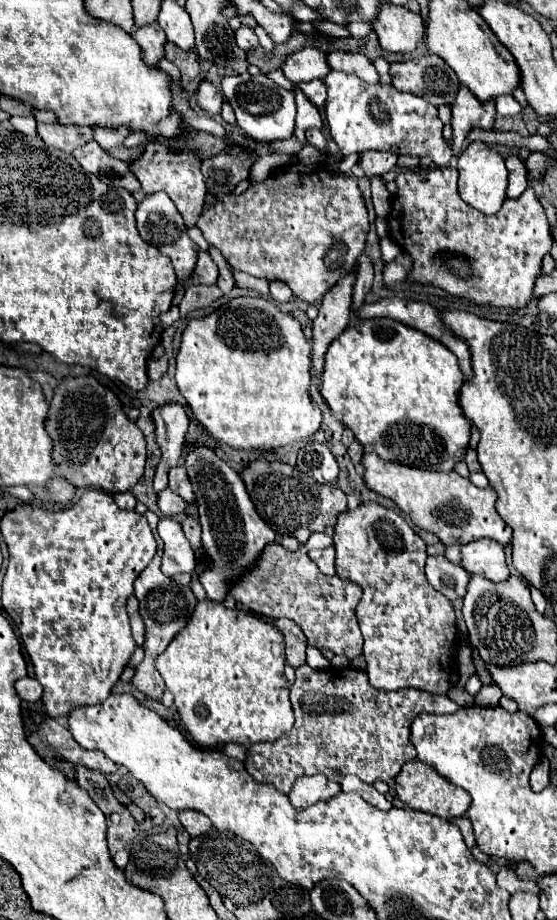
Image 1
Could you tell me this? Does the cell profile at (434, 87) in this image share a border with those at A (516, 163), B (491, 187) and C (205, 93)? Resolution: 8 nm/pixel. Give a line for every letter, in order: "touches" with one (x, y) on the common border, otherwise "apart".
A: apart
B: apart
C: apart

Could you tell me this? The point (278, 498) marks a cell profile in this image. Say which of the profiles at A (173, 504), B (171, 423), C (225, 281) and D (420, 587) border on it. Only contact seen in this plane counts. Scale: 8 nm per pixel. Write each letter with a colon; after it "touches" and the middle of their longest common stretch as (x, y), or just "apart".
A: apart
B: apart
C: apart
D: touches (336, 521)

